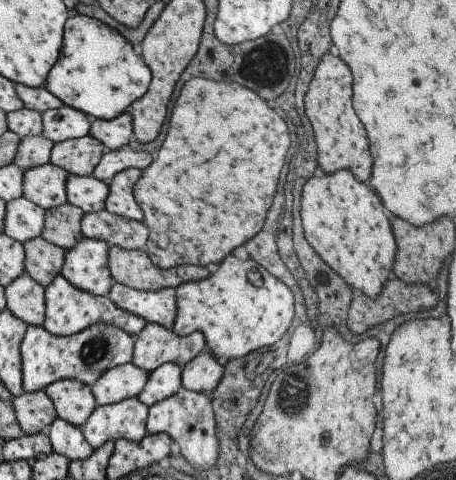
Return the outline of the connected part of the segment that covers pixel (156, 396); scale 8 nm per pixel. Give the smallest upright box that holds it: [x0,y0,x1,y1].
[137,363,182,408]

